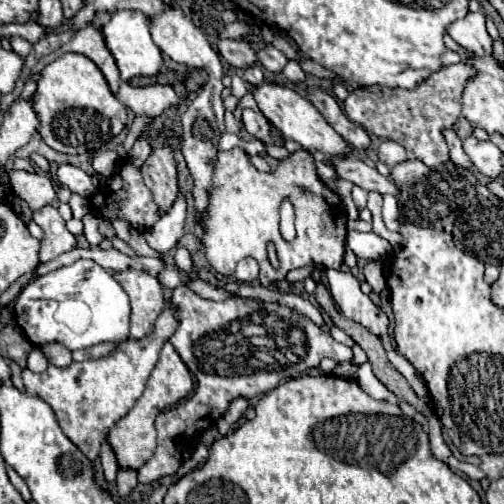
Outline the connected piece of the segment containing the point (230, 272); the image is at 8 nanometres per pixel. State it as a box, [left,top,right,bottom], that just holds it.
[200,148,346,286]

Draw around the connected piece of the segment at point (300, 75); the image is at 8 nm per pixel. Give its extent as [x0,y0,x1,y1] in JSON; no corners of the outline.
[282,62,306,82]

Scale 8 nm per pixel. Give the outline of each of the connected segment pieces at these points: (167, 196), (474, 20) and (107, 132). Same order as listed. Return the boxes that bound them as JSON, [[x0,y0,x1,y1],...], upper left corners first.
[[142,146,178,214],[448,14,492,56],[32,54,128,154]]

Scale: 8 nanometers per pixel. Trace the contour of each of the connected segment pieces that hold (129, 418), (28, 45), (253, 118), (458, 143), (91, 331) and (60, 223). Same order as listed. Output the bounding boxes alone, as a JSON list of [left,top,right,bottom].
[[108,342,192,470],[10,38,32,58],[242,108,282,144],[444,130,472,168],[16,260,130,350],[34,206,76,262]]

